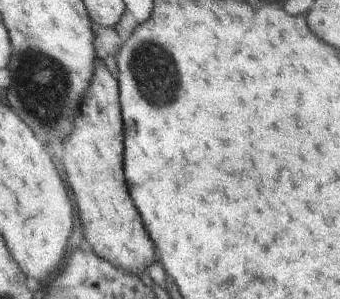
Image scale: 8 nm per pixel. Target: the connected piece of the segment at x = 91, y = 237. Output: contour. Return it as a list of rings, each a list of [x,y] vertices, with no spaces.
[[[97,56],[94,78],[81,100],[83,116],[77,116],[79,124],[75,124],[75,136],[67,140],[63,156],[67,184],[71,184],[71,192],[77,198],[84,245],[111,264],[137,275],[137,270],[153,262],[155,250],[139,212],[131,202],[125,180],[124,122],[119,93],[117,76],[112,75]]]

